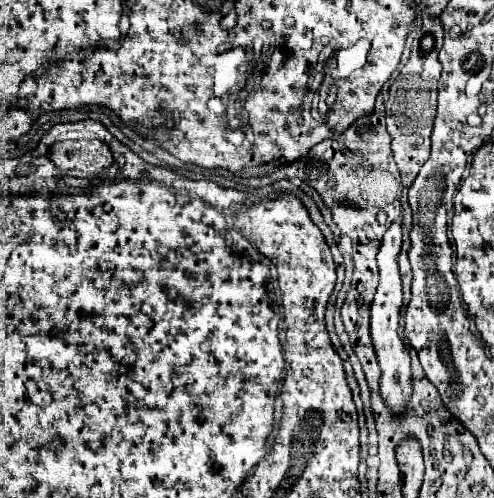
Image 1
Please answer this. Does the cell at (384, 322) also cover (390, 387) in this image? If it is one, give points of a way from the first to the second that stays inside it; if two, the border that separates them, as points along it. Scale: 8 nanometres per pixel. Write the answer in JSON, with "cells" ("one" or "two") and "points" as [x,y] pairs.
{"cells":"one","points":[[390,355]]}

